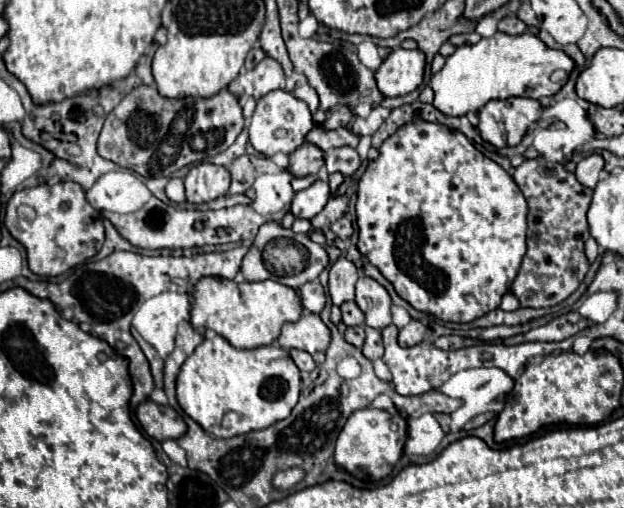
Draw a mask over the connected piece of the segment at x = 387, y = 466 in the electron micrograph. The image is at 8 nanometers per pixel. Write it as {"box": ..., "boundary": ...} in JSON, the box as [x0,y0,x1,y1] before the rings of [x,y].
{"box":[335,407,407,479],"boundary":[[[365,407],[355,411],[343,431],[337,437],[337,445],[335,445],[335,463],[347,471],[355,471],[355,469],[363,469],[369,477],[373,479],[383,479],[387,477],[395,463],[399,461],[403,447],[407,441],[407,419],[405,415],[391,415],[387,411],[381,409],[373,409],[373,407]]]}

